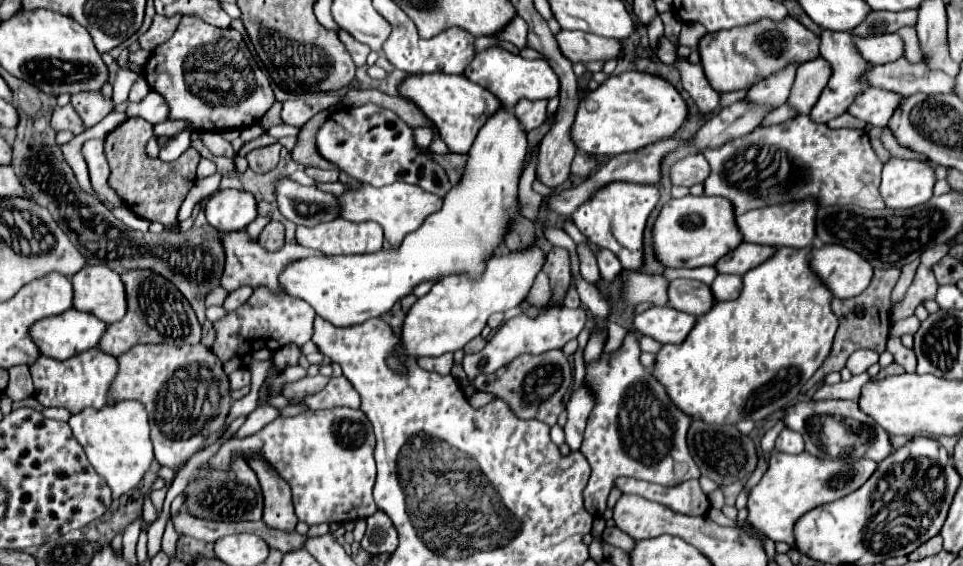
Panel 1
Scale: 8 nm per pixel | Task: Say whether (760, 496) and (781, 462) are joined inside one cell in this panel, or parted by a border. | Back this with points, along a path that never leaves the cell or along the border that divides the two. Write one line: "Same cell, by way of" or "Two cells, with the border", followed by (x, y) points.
Same cell, by way of (781, 483)

